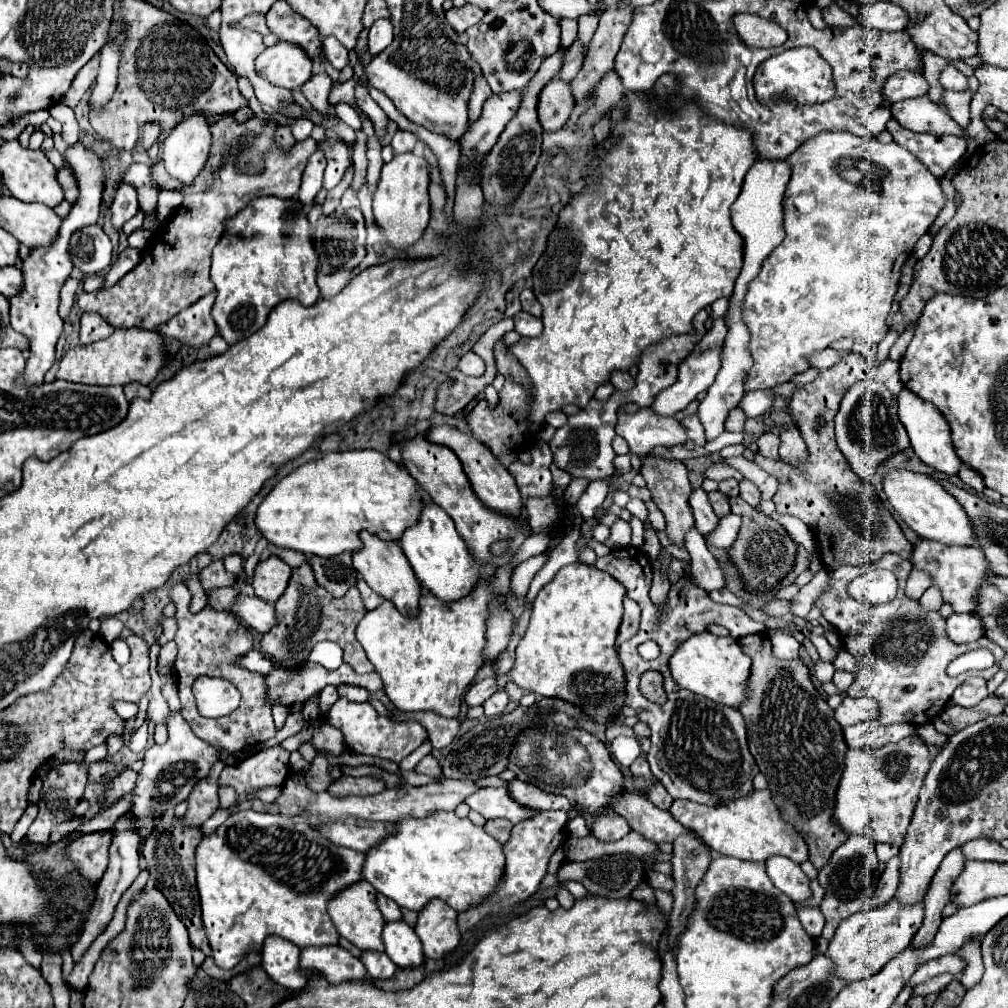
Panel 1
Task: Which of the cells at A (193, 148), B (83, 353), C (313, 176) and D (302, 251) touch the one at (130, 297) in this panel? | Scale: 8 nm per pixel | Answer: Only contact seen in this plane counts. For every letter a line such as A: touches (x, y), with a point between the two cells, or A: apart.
A: touches (205, 162)
B: touches (135, 327)
C: touches (302, 173)
D: touches (253, 200)

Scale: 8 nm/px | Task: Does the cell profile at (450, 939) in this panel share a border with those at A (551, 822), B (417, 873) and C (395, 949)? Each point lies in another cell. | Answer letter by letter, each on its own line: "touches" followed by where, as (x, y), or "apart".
A: touches (458, 925)
B: touches (443, 901)
C: touches (421, 942)

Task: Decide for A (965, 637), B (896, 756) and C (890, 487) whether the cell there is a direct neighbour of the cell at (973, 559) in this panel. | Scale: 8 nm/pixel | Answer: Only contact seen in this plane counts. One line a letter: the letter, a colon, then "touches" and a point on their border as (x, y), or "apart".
A: touches (965, 613)
B: apart
C: touches (945, 544)

